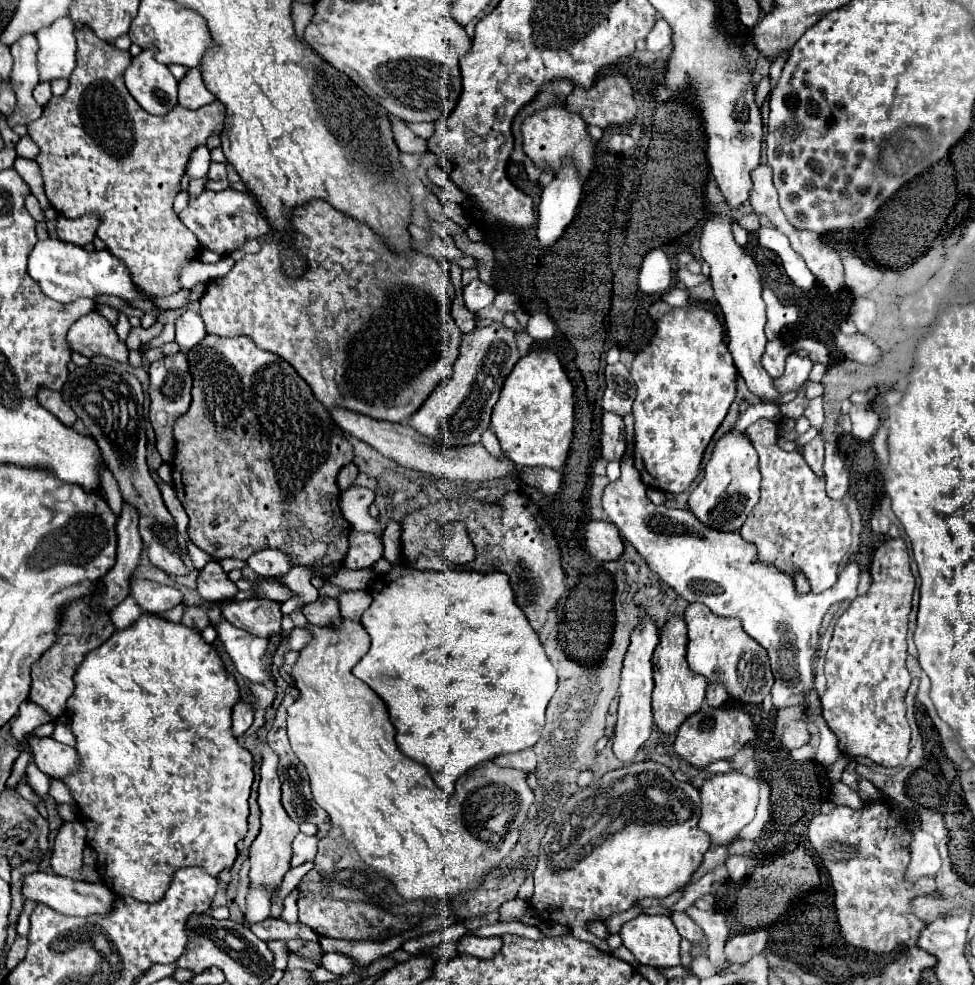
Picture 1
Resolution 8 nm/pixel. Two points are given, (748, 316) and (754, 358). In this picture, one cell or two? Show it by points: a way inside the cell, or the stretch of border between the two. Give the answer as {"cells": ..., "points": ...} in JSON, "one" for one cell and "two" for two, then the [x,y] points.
{"cells":"one","points":[[753,346]]}

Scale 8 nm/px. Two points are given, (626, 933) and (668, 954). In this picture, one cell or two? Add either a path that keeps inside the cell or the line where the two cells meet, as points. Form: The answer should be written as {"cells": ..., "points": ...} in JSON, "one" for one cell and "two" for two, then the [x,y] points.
{"cells":"one","points":[[651,949],[668,953]]}

